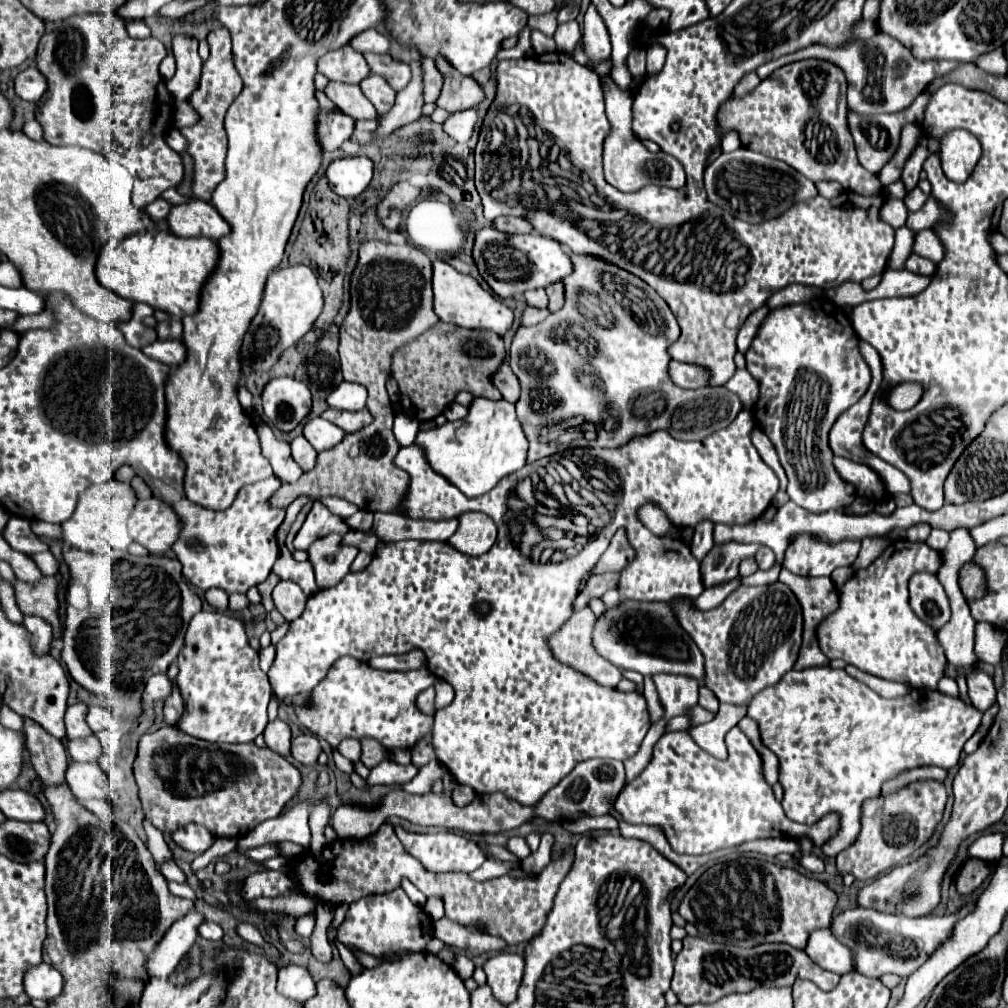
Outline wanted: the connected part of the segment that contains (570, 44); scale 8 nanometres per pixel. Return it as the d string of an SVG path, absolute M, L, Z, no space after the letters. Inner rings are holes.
M568 22L568 24L558 24L556 32L554 32L554 42L558 46L558 50L562 52L572 52L576 42L580 40L582 32L578 28L578 22Z

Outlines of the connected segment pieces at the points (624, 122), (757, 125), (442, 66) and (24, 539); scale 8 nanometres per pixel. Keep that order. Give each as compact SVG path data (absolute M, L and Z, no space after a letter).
M602 78L602 88L606 96L606 116L610 122L610 134L606 136L603 145L603 171L606 182L622 192L640 190L648 184L680 188L684 184L684 168L682 164L666 154L666 152L648 152L642 142L632 132L632 96L630 92L622 92L610 78Z
M800 60L788 66L778 68L772 72L772 76L764 78L752 92L746 96L730 96L718 110L718 134L720 138L728 132L736 132L740 136L740 144L744 148L750 148L752 152L760 152L764 156L776 158L792 166L794 170L802 172L802 176L808 176L812 182L820 180L834 180L840 182L846 190L858 192L858 194L874 194L882 190L882 184L878 176L872 172L866 172L856 158L854 140L850 136L850 130L846 126L846 116L838 114L838 108L844 106L844 90L846 90L846 76L840 68L834 68L834 64L822 62L822 60Z
M438 58L436 68L438 68L438 72L442 72L442 78L444 78L444 86L436 100L436 108L442 108L442 110L454 114L454 112L474 108L478 102L482 102L482 98L484 98L482 88L470 76L460 74L442 58Z
M12 516L3 532L6 542L22 552L22 554L34 554L34 552L44 552L48 550L48 544L44 544L32 530L30 530L30 522L26 518L19 519L20 516Z

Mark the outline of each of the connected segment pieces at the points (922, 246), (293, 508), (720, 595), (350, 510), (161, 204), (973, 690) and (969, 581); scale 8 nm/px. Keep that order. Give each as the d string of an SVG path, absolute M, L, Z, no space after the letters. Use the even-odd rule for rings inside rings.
M922 230L922 232L918 232L918 236L916 236L914 252L922 254L924 258L934 260L936 264L940 264L946 250L942 248L942 240L938 240L938 234L936 234L934 230Z
M300 496L300 498L296 498L296 500L286 508L286 520L284 520L284 522L292 524L294 518L298 516L298 512L302 510L302 506L308 504L308 502L314 502L314 498L308 498L308 496Z
M738 575L732 582L728 582L728 584L724 584L724 586L718 586L718 588L712 588L712 590L704 590L698 598L694 598L692 600L692 604L696 606L696 608L700 608L700 610L710 610L710 608L714 608L714 606L718 606L732 590L736 590L736 588L740 585L740 575Z
M324 496L324 498L318 498L318 502L322 502L326 508L330 508L330 512L334 512L336 516L340 518L348 518L352 516L354 512L358 512L358 506L356 504L350 504L342 498L330 498L330 496Z
M158 198L158 200L154 200L152 204L148 204L148 206L146 206L146 208L142 208L142 210L144 210L144 212L148 212L150 220L154 220L154 224L156 224L156 222L160 222L160 220L164 220L164 218L168 216L170 208L172 208L172 204L170 204L170 202L166 202L166 200Z
M976 668L966 676L966 682L968 682L968 696L978 710L984 712L996 702L996 686L990 674Z
M968 562L960 570L960 588L966 598L980 598L986 594L986 578L982 568L978 568L974 562Z

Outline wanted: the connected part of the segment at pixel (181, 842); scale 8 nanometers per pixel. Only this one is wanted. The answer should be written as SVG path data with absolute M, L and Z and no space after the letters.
M184 824L172 832L172 840L188 852L202 854L214 844L216 836L208 828L202 828L202 824Z

